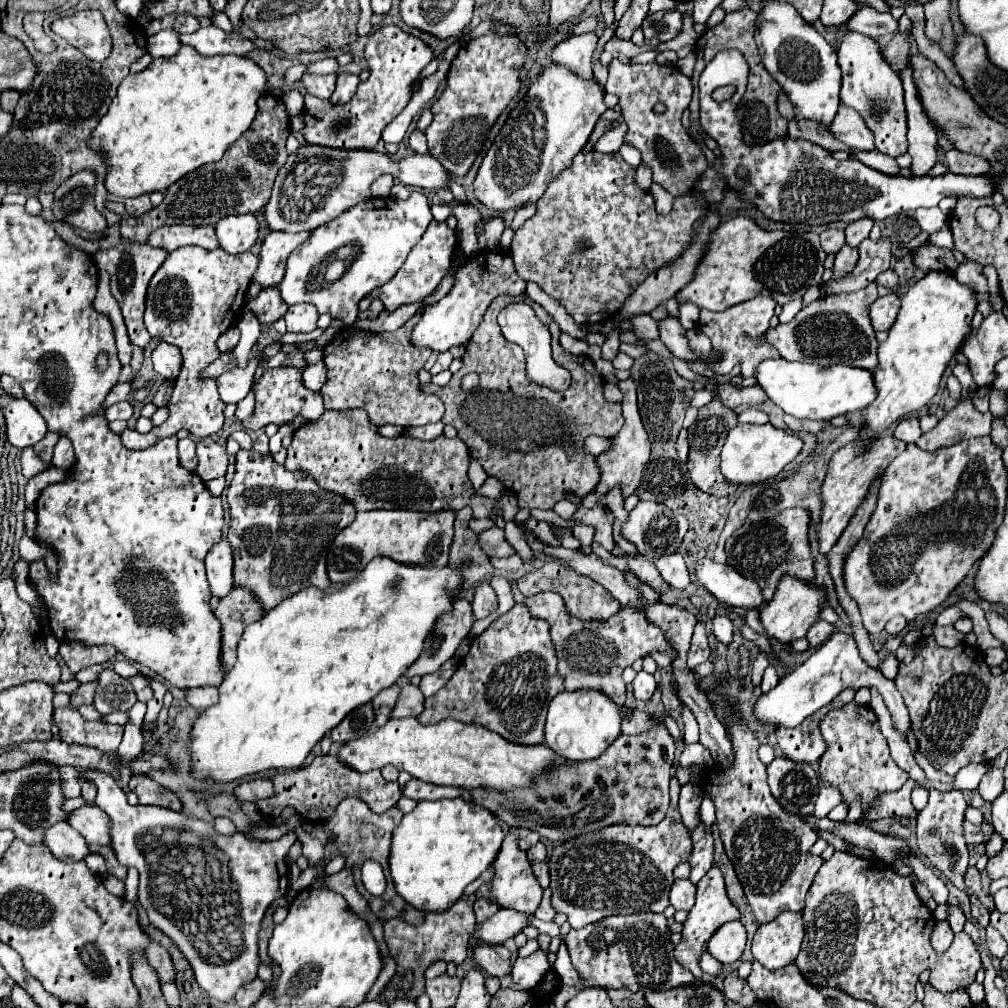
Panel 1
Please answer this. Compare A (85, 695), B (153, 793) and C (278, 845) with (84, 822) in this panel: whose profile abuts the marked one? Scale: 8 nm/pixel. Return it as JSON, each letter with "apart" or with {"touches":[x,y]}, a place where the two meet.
{"A":"apart","B":"apart","C":{"touches":[108,818]}}

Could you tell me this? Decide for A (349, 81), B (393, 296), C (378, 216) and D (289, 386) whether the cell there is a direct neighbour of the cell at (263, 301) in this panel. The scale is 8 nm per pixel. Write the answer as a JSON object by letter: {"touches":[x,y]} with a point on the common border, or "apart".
{"A":"apart","B":"apart","C":{"touches":[281,296]},"D":"apart"}

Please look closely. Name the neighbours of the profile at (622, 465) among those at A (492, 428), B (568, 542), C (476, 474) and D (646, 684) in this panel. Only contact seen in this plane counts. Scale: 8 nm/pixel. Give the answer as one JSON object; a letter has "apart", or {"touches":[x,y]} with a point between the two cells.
{"A":{"touches":[597,480]},"B":"apart","C":"apart","D":"apart"}

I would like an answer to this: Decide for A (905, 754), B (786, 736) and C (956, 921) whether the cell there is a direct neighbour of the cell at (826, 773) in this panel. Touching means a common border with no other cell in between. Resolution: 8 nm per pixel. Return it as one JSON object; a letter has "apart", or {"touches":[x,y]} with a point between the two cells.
{"A":{"touches":[887,742]},"B":{"touches":[821,734]},"C":"apart"}

